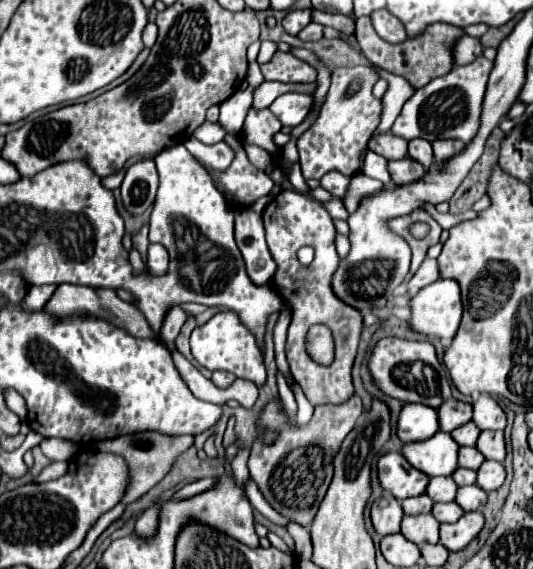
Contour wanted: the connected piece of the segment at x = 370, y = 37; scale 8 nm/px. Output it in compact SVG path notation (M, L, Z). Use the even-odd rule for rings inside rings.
M369 16L357 18L357 28L355 28L355 38L361 46L361 52L379 68L403 76L413 88L423 88L427 82L431 82L431 78L443 76L453 68L453 56L451 56L451 44L463 36L461 28L455 26L447 26L447 24L431 24L427 26L427 30L423 30L423 34L419 34L419 38L407 38L401 44L389 44L383 38L379 38L379 34L375 34L375 28L369 20Z

